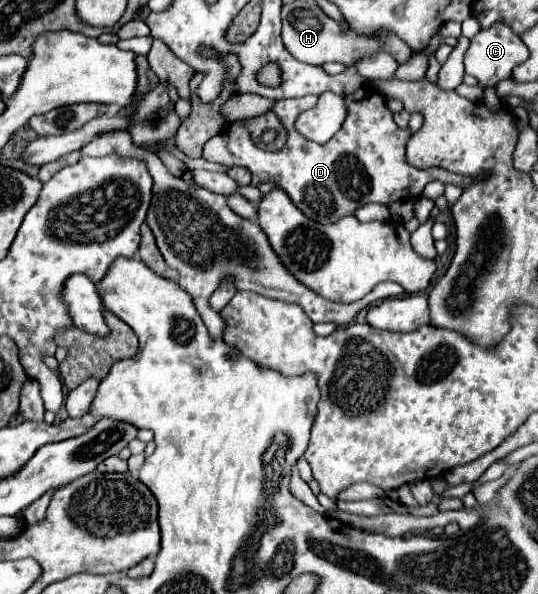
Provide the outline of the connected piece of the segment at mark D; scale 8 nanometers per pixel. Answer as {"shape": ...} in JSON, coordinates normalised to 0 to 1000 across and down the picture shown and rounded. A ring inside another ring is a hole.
{"shape":[[[680,153],[673,167],[662,160],[643,160],[643,200],[628,227],[621,227],[610,241],[591,244],[584,237],[569,237],[550,217],[546,204],[561,187],[572,187],[587,177],[587,160],[550,163],[550,167],[524,167],[509,177],[509,190],[517,190],[520,204],[535,217],[535,237],[524,254],[502,258],[493,251],[480,251],[465,224],[454,217],[450,204],[435,204],[416,227],[394,231],[379,244],[377,285],[387,288],[361,288],[361,308],[375,318],[394,325],[428,332],[442,325],[442,311],[420,295],[428,281],[461,281],[467,291],[467,310],[507,306],[524,315],[539,335],[550,342],[554,352],[565,355],[569,365],[595,372],[595,375],[625,375],[639,362],[654,362],[665,348],[684,342],[710,342],[725,345],[740,335],[762,335],[784,328],[784,318],[796,305],[822,305],[866,315],[866,301],[844,295],[820,281],[773,285],[758,271],[751,271],[751,244],[762,231],[758,217],[743,217],[732,200],[729,187],[717,180],[717,167],[695,153]]]}

